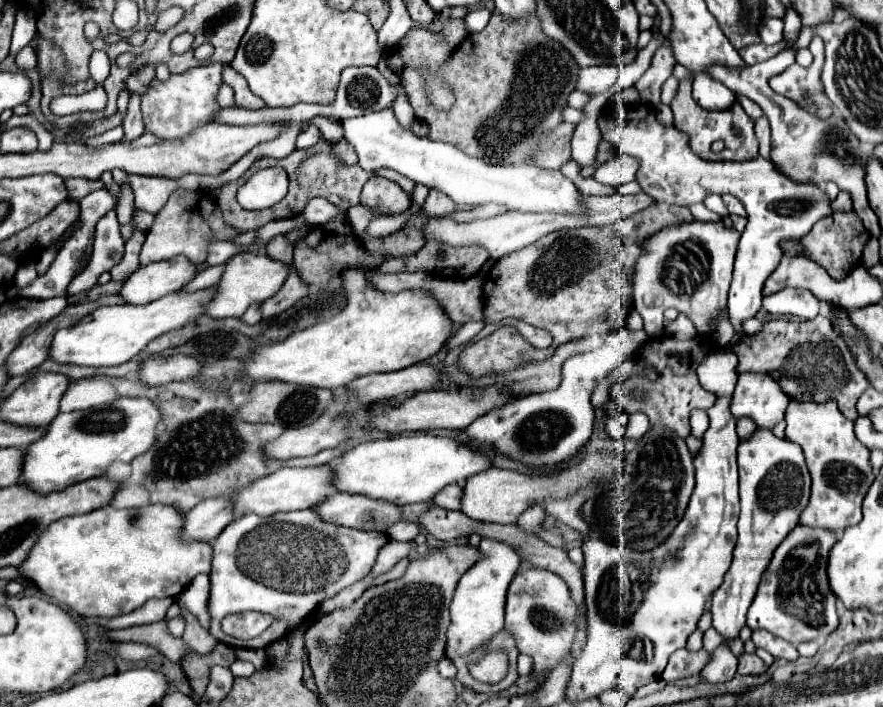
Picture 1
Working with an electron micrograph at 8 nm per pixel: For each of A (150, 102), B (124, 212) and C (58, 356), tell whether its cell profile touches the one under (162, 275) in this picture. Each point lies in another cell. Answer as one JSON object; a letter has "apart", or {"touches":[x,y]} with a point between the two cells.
{"A":"apart","B":"apart","C":{"touches":[151,301]}}

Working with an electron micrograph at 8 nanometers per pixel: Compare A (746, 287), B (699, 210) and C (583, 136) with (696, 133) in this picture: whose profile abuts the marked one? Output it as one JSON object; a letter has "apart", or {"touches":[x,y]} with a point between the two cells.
{"A":{"touches":[705,159]},"B":"apart","C":"apart"}

